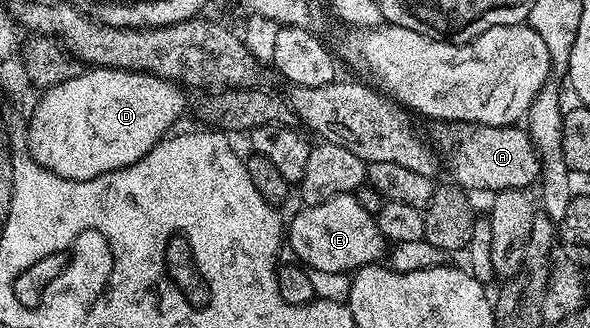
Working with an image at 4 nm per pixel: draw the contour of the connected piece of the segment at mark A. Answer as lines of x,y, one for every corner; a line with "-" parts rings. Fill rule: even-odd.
435,121
430,124
429,143
437,152
440,160
451,170
458,186
468,192
508,191
509,189
527,189
538,184
541,179
539,154
530,135
522,126
490,127
480,123
445,123

